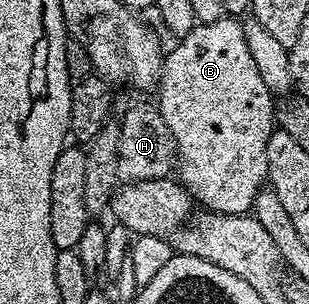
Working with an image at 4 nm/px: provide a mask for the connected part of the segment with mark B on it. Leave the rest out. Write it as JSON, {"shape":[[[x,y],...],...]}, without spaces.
{"shape":[[[234,18],[199,23],[174,45],[163,60],[157,106],[175,142],[178,182],[208,212],[246,215],[268,182],[267,142],[276,126],[271,90],[249,57],[242,22]]]}

